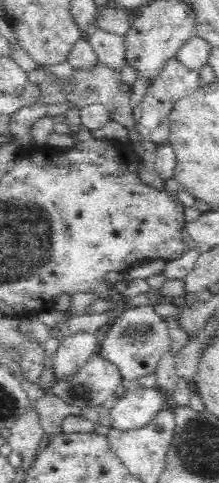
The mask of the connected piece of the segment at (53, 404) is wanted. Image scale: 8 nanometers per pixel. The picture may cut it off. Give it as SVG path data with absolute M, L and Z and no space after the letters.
M49 388L43 390L45 392L44 397L41 397L35 403L40 414L40 423L42 424L44 436L52 439L62 433L61 422L66 416L81 415L83 409L70 407L61 402L61 399L53 396Z

